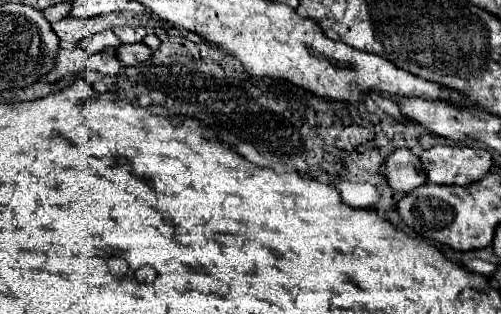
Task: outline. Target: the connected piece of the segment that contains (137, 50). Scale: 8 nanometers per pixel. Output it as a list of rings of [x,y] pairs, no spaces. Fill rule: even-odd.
[[[138,42],[138,44],[120,44],[116,48],[116,56],[118,56],[118,60],[122,64],[136,66],[136,64],[148,60],[152,56],[152,50],[146,44],[142,44],[142,42]]]

